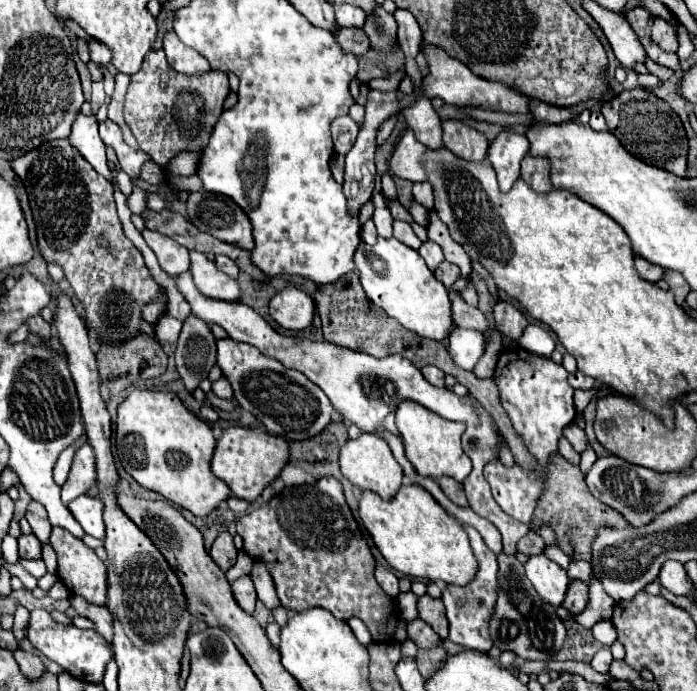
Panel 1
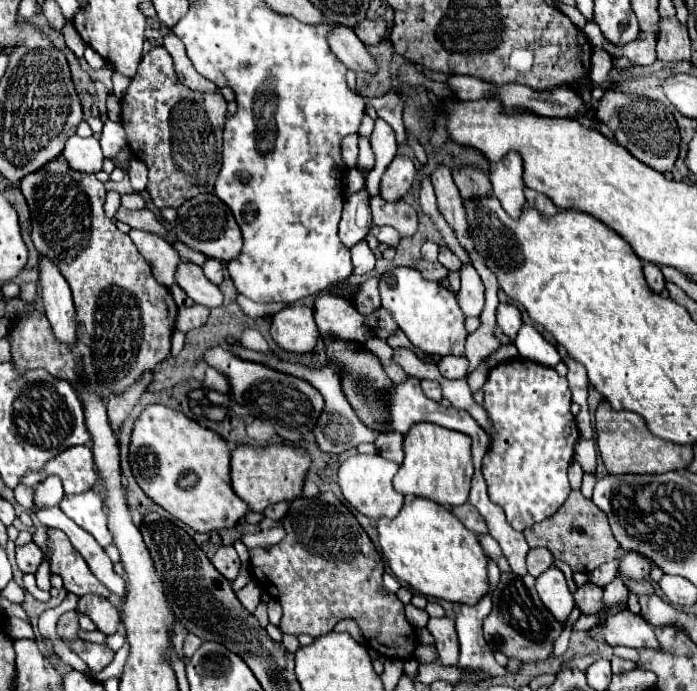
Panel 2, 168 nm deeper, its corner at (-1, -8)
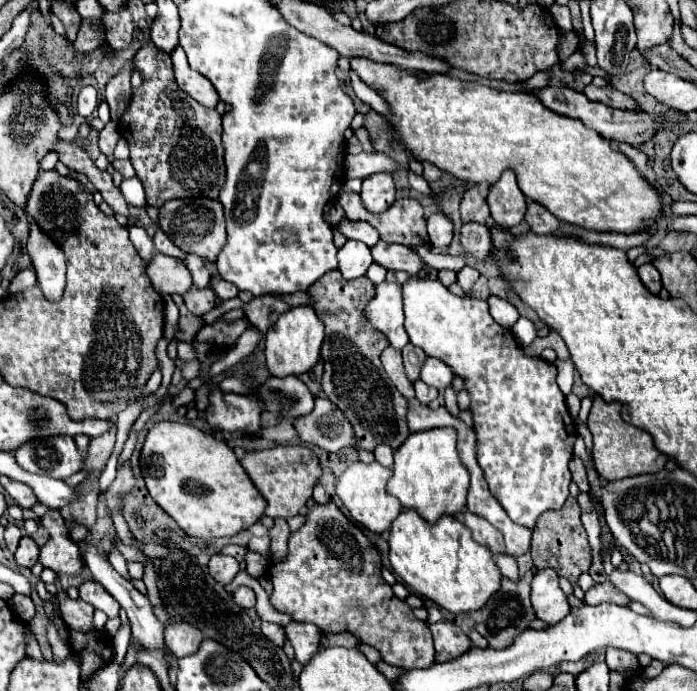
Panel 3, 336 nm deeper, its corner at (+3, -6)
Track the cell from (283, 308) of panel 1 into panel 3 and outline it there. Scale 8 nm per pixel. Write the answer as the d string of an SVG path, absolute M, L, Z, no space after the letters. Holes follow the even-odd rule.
M289 308L279 316L279 320L267 330L267 368L273 376L289 376L289 374L303 374L309 372L317 360L319 360L319 350L323 344L323 324L317 318L313 308Z

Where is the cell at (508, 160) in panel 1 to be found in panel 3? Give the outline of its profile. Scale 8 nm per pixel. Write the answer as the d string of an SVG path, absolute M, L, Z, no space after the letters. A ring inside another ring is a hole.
M505 170L501 178L489 188L487 204L491 208L493 220L503 228L513 228L523 220L527 200L517 186L513 170Z

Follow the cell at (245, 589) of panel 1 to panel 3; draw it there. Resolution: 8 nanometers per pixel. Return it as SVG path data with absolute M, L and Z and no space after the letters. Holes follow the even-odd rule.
M239 586L233 592L233 600L241 606L241 608L253 608L255 606L255 592L247 586Z

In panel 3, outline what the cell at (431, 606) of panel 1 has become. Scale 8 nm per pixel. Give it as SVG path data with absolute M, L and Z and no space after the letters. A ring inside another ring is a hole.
M441 620L437 624L429 624L429 630L435 642L435 662L451 662L471 648L469 636L451 622Z

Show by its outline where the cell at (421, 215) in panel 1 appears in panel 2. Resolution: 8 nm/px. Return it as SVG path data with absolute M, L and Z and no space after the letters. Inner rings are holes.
M440 247L438 261L449 270L449 273L458 271L462 267L459 258L445 247Z

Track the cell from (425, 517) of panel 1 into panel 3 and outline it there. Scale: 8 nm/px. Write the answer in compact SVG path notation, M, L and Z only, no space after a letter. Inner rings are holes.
M405 508L391 524L389 528L389 562L393 572L399 576L403 584L413 588L419 596L435 602L437 606L449 610L449 612L469 612L469 610L479 610L485 606L485 602L499 590L501 584L501 572L497 564L493 562L493 554L477 544L469 532L469 528L463 526L455 516L443 514L437 524L427 524L415 510Z

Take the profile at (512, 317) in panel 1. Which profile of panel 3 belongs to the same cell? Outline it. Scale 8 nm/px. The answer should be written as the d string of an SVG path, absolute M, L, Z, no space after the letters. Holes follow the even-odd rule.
M489 296L487 300L489 304L489 314L493 316L493 320L503 326L503 328L511 328L517 318L519 318L519 312L515 310L515 306L503 298L497 298L497 296Z

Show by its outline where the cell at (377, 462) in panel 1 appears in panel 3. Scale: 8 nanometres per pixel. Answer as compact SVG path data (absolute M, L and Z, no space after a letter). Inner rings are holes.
M357 460L347 466L347 470L341 474L341 478L337 482L337 496L341 498L341 502L345 504L349 514L357 522L361 522L365 528L369 528L371 532L377 532L377 534L389 530L389 524L399 516L399 512L403 508L395 496L385 492L385 484L389 478L391 478L391 470L385 468L383 464L379 464L377 460L373 460L371 464Z

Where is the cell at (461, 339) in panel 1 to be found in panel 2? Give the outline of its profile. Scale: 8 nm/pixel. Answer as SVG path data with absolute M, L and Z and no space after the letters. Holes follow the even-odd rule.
M443 356L439 362L439 372L449 378L449 380L457 380L457 378L465 378L467 372L467 358L457 358L457 356Z

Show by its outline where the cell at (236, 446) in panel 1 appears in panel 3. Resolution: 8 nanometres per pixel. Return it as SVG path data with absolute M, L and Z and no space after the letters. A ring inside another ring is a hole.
M275 446L269 450L251 450L241 458L241 466L245 468L247 476L259 490L259 494L265 498L267 508L265 514L275 518L291 518L297 514L303 514L307 510L307 502L311 500L313 486L317 478L321 476L319 458L315 452L307 446Z

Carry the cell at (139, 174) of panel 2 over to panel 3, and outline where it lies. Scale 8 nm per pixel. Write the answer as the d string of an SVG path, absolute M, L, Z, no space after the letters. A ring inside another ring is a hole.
M137 176L121 182L121 194L125 196L127 204L131 204L131 206L145 206L143 186L141 186L141 180Z

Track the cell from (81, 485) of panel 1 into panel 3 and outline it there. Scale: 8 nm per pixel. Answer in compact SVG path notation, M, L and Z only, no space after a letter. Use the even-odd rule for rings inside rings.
M53 436L53 440L39 440L37 444L27 444L25 448L21 448L21 452L17 452L15 460L25 472L49 476L57 480L65 480L77 474L79 470L83 470L83 464L85 464L85 458L81 456L81 452L75 446L75 440L69 436Z

